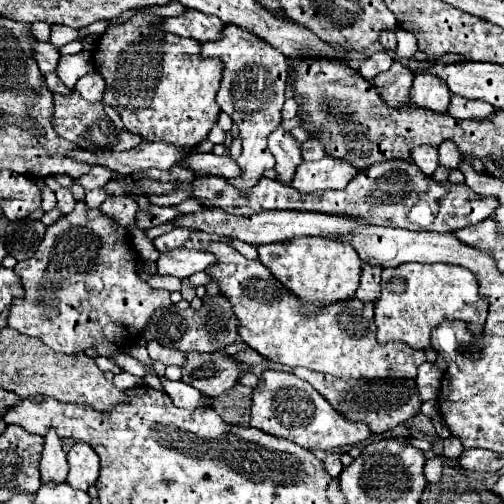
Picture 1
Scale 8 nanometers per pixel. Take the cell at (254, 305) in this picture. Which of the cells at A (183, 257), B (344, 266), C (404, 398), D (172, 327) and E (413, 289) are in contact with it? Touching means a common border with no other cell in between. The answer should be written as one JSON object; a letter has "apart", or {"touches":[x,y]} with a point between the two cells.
{"A":{"touches":[215,257]},"B":{"touches":[316,306]},"C":{"touches":[351,378]},"D":{"touches":[233,311]},"E":{"touches":[391,340]}}

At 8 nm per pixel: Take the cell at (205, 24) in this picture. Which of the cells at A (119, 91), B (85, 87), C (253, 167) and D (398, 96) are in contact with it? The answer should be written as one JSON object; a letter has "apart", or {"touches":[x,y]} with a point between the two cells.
{"A":{"touches":[176,33]},"B":"apart","C":{"touches":[217,38]},"D":"apart"}

